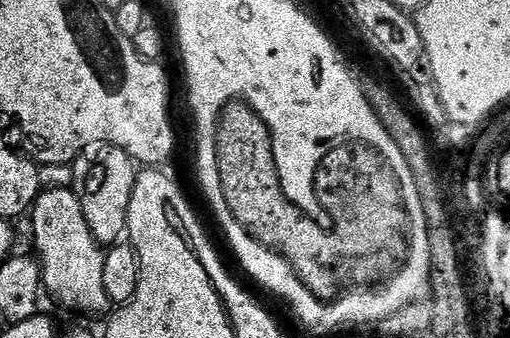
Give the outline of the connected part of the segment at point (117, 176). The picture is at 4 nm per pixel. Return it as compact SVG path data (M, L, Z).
M92 146L81 152L80 157L71 163L71 170L70 186L78 204L82 204L82 216L86 216L86 224L90 224L94 240L104 248L116 245L125 237L128 229L128 209L130 196L134 196L137 163L117 146Z

